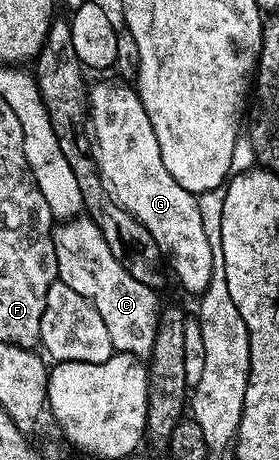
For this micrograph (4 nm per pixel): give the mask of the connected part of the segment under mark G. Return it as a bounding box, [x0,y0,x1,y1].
[88,79,214,295]

